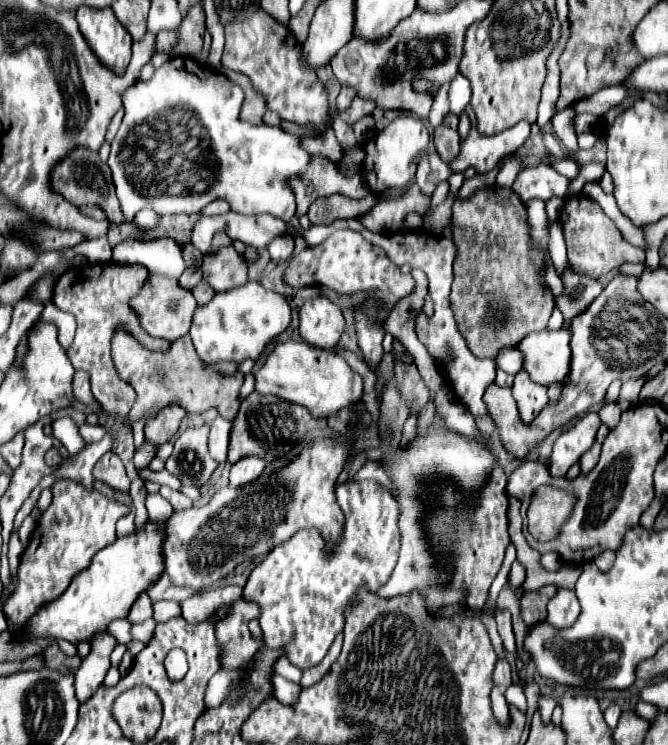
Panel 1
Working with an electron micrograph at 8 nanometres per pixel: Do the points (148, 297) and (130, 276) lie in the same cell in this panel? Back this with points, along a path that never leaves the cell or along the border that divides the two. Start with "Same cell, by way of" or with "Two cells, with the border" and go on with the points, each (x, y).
Two cells, with the border (150, 273), (147, 283), (143, 286), (141, 292), (130, 301), (130, 305), (139, 315), (141, 326), (151, 336), (166, 338), (172, 343)

